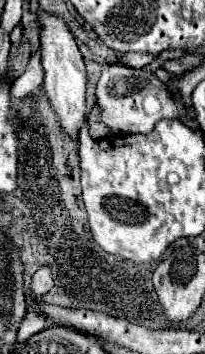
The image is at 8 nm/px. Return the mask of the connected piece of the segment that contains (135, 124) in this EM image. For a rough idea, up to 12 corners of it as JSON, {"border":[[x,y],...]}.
{"border":[[119,64],[101,72],[101,124],[149,134],[185,116],[149,70]]}

